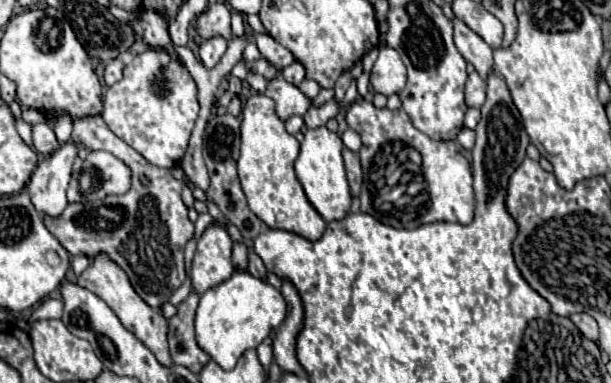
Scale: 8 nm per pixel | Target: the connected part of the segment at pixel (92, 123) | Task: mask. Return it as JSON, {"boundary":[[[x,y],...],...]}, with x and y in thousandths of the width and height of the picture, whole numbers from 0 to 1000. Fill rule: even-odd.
{"boundary":[[[141,303],[121,319],[118,366],[137,376],[144,392],[173,392],[193,418],[206,423],[216,449],[216,486],[196,512],[173,512],[157,527],[111,533],[101,569],[72,569],[75,595],[95,621],[95,632],[115,663],[154,668],[160,658],[180,663],[193,695],[209,715],[226,773],[249,804],[262,804],[282,773],[282,762],[304,731],[301,642],[318,616],[318,585],[308,569],[308,543],[295,517],[301,475],[285,470],[278,444],[259,439],[232,413],[203,366],[187,355],[164,303]],[[239,460],[245,486],[232,486],[226,470]]]}

